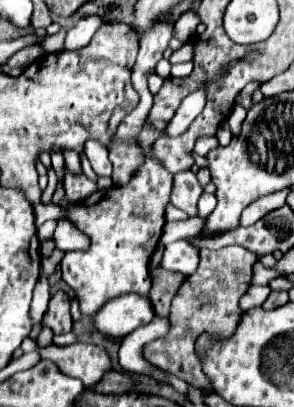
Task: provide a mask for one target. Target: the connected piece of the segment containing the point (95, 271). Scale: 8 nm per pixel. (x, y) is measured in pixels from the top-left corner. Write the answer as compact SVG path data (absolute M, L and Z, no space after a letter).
M145 122L137 136L137 144L143 148L145 160L125 186L97 190L77 204L71 204L67 198L59 202L59 208L65 210L63 218L67 218L91 240L87 250L65 252L61 260L63 280L75 290L75 298L79 300L79 310L83 316L95 314L103 302L109 302L119 294L135 292L139 296L147 296L151 290L151 276L147 266L161 238L165 208L169 204L169 194L173 188L173 176L161 166L151 150L151 142L157 138L159 132L153 130L149 122Z

